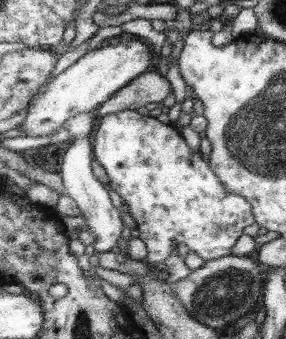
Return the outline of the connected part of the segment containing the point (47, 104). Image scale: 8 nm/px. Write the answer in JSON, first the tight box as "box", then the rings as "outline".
{"box":[16,38,154,137],"outline":[[[136,38],[120,41],[116,44],[106,43],[93,50],[88,50],[74,64],[52,79],[45,91],[31,101],[24,121],[16,128],[26,132],[28,137],[55,134],[60,131],[64,122],[76,117],[76,114],[97,111],[99,106],[102,106],[104,102],[110,101],[132,79],[136,79],[139,75],[148,72],[152,57],[154,55],[152,55],[150,47],[144,45],[142,41],[136,41]]]}

